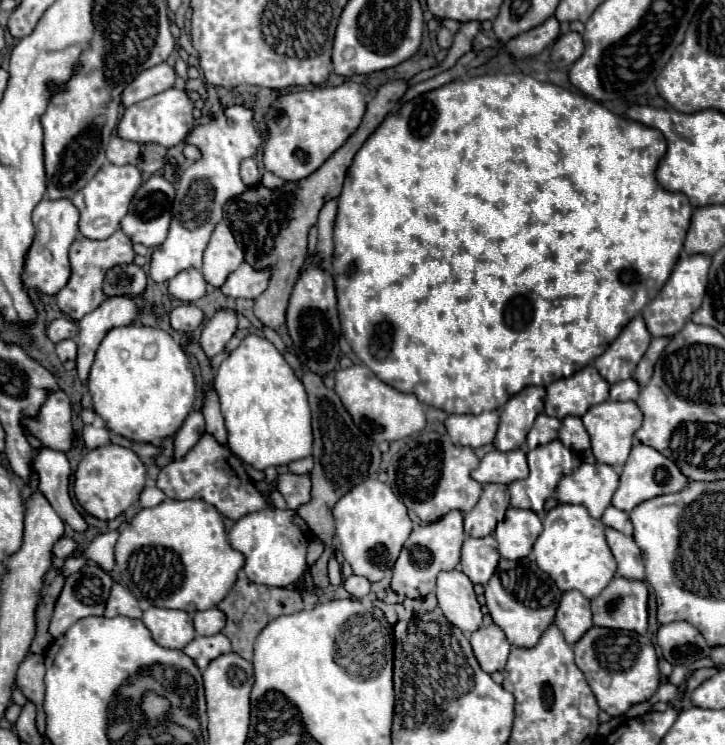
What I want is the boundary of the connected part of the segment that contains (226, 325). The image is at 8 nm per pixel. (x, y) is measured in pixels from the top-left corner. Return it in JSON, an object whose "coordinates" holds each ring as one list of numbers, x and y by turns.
{"coordinates":[[219,308,201,330,201,346,209,358,223,352,225,344,237,330,237,314,231,308]]}

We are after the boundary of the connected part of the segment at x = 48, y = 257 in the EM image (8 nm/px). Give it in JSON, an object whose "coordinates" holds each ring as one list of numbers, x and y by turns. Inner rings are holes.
{"coordinates":[[43,198,35,206,35,210,33,210,35,240,33,240,33,246,31,246,27,260,25,260,25,274,23,274,25,286,37,288,43,294,57,294,67,284,67,278,71,274,67,252,69,252,69,246,79,232,77,222,79,222,79,210,73,206,73,202,69,198,59,198,59,200],[39,226,45,226,43,234,41,234]]}

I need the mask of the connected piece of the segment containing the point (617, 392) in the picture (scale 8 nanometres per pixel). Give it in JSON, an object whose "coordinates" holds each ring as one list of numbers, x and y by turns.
{"coordinates":[[633,378,611,384,609,400,635,400,637,396,639,396,639,384]]}

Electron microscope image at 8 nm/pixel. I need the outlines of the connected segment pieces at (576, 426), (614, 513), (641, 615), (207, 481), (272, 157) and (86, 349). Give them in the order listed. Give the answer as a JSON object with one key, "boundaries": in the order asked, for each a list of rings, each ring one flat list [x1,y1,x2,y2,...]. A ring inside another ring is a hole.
{"boundaries":[[[577,416,563,418,563,426,559,428,559,440,575,452,583,452,589,448,589,434]],[[609,506,603,514,603,524,605,526,611,526,619,532,623,532,625,536,633,536,633,526,631,526,631,520,629,520,629,514,623,512,623,510,617,510,615,506]],[[615,576,609,586,591,600,593,624,645,634,649,616,647,600,649,592,645,582]],[[203,434,203,438,179,462,167,464,157,478,157,486,173,500,201,498,231,520,239,520,249,512,263,510,265,506,265,498,255,490,241,460,233,456,227,446,217,444,211,434]],[[343,82,339,86,317,86,313,90,299,90,277,96,277,100,265,112,265,124,267,124,267,140,263,146,265,170,273,172,283,180,307,178,307,174,313,174,357,130,365,106,367,106,367,88,357,82]],[[107,298,99,308,89,312,79,320,79,336,77,336,77,372,83,384,87,384,87,376,93,364,93,356,111,328,127,326,139,314,139,306,135,306,135,298]]]}

